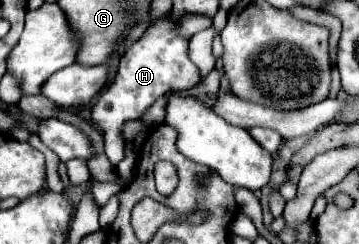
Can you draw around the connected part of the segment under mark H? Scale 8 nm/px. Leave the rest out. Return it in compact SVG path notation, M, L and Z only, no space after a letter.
M161 19L153 23L143 33L143 37L137 43L133 43L121 57L115 79L109 83L109 87L105 87L97 103L91 107L91 121L105 137L105 155L109 157L113 167L123 159L125 139L121 135L121 129L127 121L139 119L143 111L151 103L155 103L161 95L173 89L179 89L179 91L191 89L201 81L199 69L195 69L195 63L189 61L187 57L187 45L189 45L189 39L179 37L175 23L169 19Z

